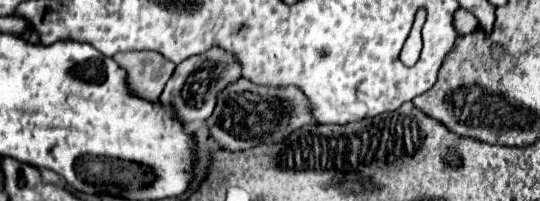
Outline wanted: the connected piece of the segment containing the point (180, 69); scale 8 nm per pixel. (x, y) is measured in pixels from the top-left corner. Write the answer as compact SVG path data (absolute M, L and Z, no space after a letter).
M211 47L209 51L193 55L175 67L175 73L171 75L165 91L161 93L161 103L173 103L177 107L177 115L181 115L185 123L203 121L211 117L221 89L233 85L239 79L241 79L239 59L221 47Z

